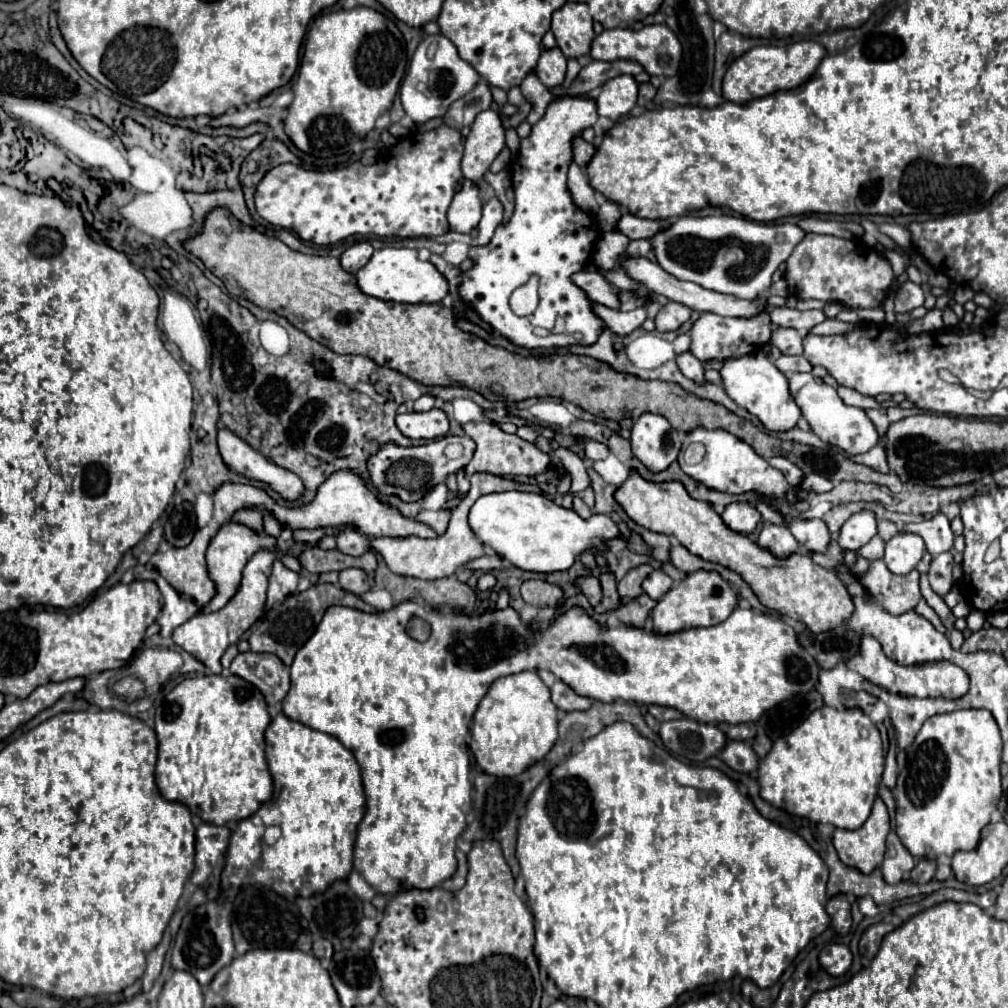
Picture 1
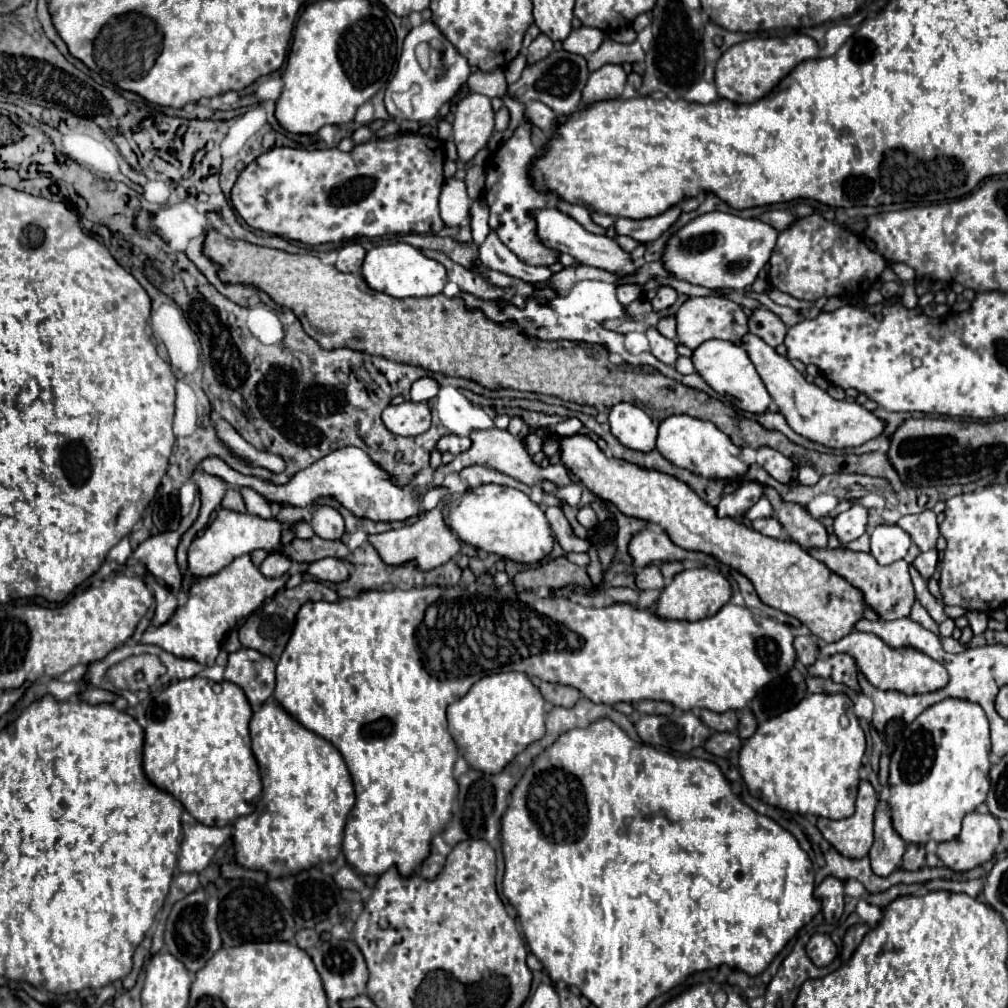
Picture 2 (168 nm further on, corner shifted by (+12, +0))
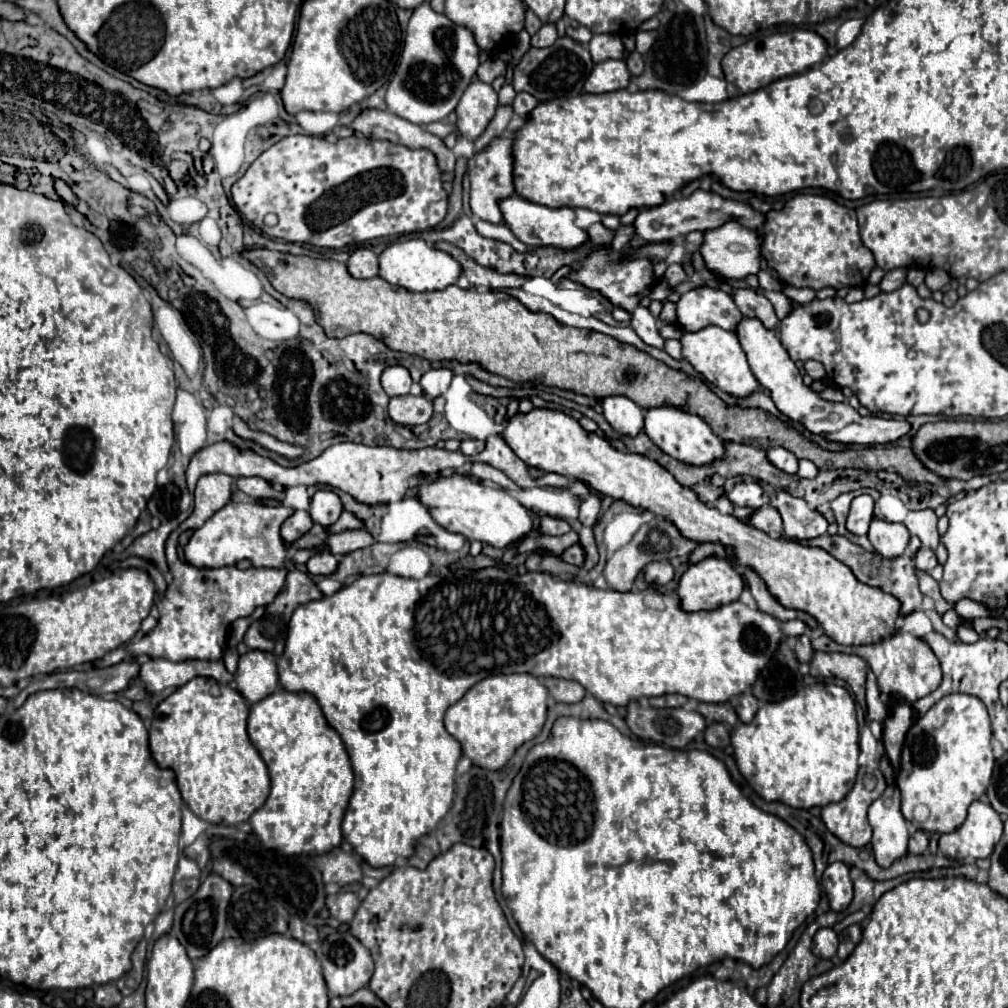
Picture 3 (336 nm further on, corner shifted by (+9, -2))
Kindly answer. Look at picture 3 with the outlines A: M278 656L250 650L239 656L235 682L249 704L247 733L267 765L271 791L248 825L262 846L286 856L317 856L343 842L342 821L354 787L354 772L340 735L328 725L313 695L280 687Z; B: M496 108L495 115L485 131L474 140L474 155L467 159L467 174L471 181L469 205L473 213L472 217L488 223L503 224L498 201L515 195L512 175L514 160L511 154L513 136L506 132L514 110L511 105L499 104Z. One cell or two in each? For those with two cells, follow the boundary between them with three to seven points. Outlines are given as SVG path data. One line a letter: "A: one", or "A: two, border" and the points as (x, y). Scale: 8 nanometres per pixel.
A: two, border (279, 687), (270, 694), (249, 704)
B: two, border (505, 132), (494, 136), (480, 150), (474, 153)

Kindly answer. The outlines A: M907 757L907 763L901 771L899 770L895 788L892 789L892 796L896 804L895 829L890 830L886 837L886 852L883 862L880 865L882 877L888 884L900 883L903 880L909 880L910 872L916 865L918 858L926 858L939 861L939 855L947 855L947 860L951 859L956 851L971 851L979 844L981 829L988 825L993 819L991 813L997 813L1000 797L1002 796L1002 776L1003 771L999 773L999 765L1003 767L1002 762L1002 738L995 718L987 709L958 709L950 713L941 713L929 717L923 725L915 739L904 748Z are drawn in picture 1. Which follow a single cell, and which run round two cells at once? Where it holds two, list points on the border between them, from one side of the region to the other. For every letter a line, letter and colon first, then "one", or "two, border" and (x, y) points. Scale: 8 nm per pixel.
A: two, border (894, 830), (902, 844), (916, 859)

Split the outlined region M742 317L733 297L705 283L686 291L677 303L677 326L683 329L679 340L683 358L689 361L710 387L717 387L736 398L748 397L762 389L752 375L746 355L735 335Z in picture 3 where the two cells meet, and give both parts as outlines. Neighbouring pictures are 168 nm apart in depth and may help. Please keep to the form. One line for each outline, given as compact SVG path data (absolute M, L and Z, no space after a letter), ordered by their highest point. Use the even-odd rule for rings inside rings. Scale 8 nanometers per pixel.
M705 283L686 291L677 303L677 326L686 331L717 325L721 329L736 332L742 317L733 297Z
M708 325L698 331L682 330L679 341L683 358L689 361L694 370L710 387L717 387L736 398L748 397L762 389L750 371L746 355L734 331L721 329L717 325Z

